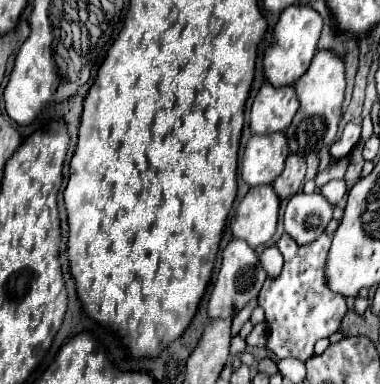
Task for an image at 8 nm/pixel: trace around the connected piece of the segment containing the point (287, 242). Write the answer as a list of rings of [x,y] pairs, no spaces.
[[[285,233],[277,241],[277,247],[285,257],[285,265],[277,277],[267,277],[259,293],[259,305],[265,309],[265,321],[269,327],[267,347],[279,361],[287,357],[307,361],[313,355],[315,341],[335,333],[341,325],[343,315],[347,313],[345,297],[333,293],[325,285],[323,271],[329,245],[331,239],[327,235],[321,235],[319,239],[307,245],[297,245]]]

